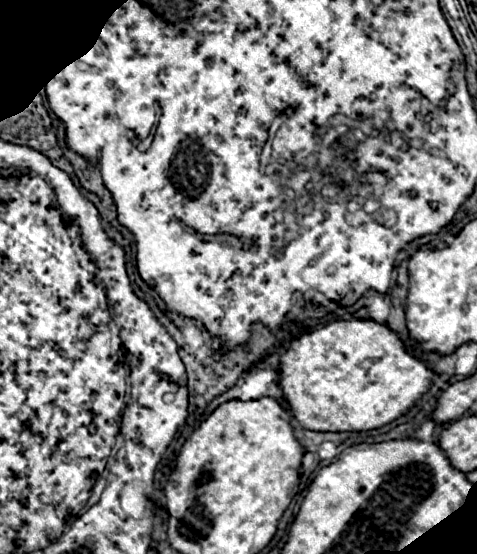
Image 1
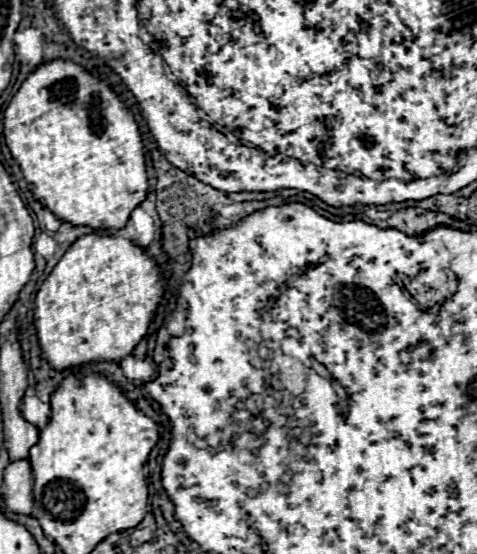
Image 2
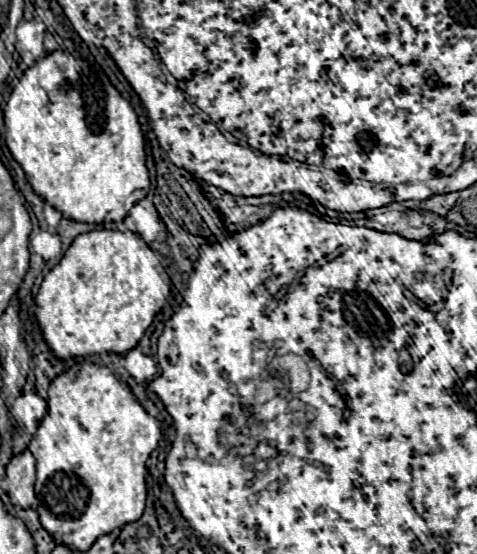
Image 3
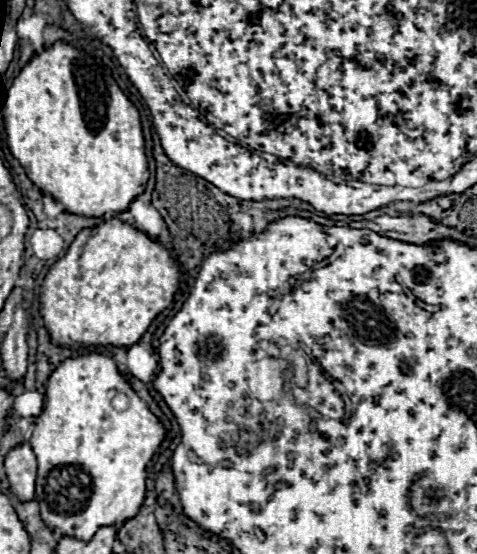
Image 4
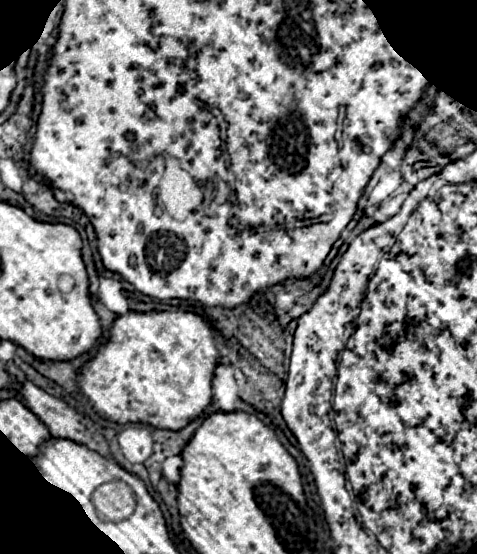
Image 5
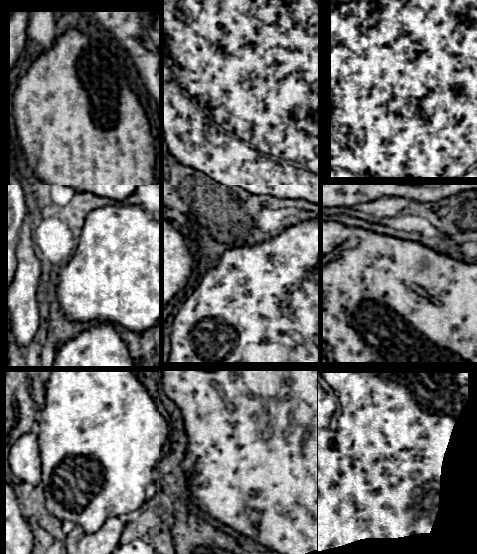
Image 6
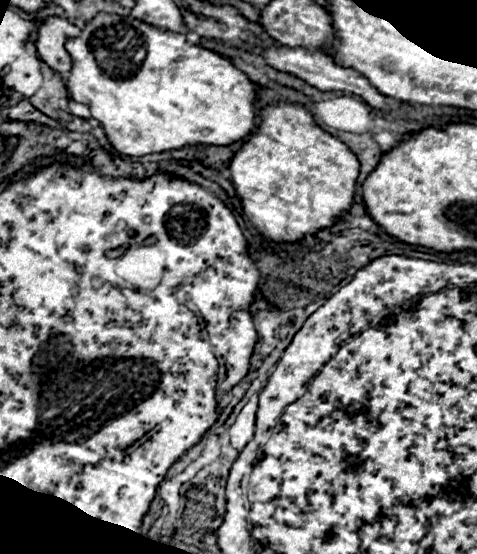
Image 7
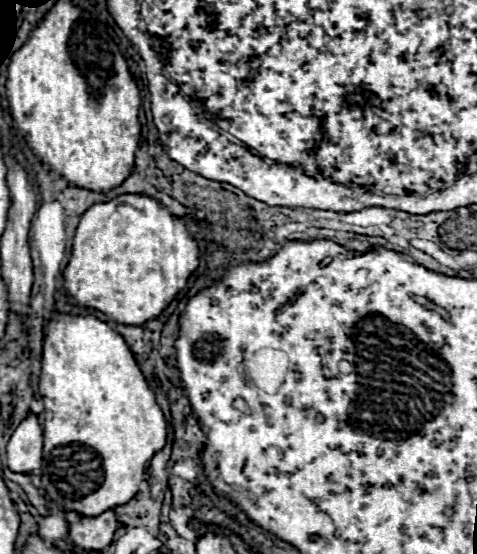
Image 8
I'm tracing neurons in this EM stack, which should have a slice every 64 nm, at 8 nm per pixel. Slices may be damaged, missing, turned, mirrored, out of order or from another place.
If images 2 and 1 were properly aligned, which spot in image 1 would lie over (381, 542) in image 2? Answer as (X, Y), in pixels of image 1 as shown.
(370, 6)

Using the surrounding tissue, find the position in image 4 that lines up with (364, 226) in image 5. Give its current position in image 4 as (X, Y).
(360, 216)

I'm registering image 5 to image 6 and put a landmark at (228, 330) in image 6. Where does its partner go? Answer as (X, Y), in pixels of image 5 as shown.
(182, 248)

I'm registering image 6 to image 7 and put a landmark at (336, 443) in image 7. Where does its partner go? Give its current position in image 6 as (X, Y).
(368, 116)

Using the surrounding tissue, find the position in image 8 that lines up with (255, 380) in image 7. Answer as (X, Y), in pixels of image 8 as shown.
(328, 223)

